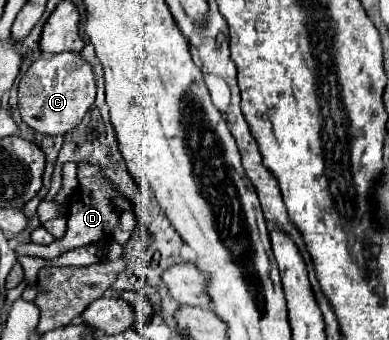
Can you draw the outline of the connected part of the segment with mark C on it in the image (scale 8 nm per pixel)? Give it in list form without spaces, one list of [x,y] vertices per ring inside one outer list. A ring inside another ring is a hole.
[[[80,53],[44,55],[34,61],[18,85],[18,107],[22,121],[44,135],[64,135],[88,113],[96,99],[92,65]]]

